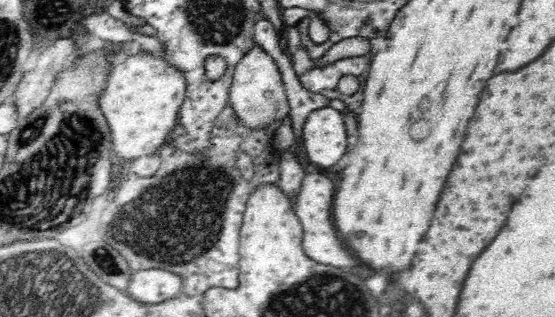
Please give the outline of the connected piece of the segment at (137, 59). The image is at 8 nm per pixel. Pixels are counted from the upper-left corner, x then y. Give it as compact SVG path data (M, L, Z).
M136 49L111 68L99 105L112 128L114 154L138 158L156 154L180 122L179 114L187 93L187 80L180 68L150 52Z

